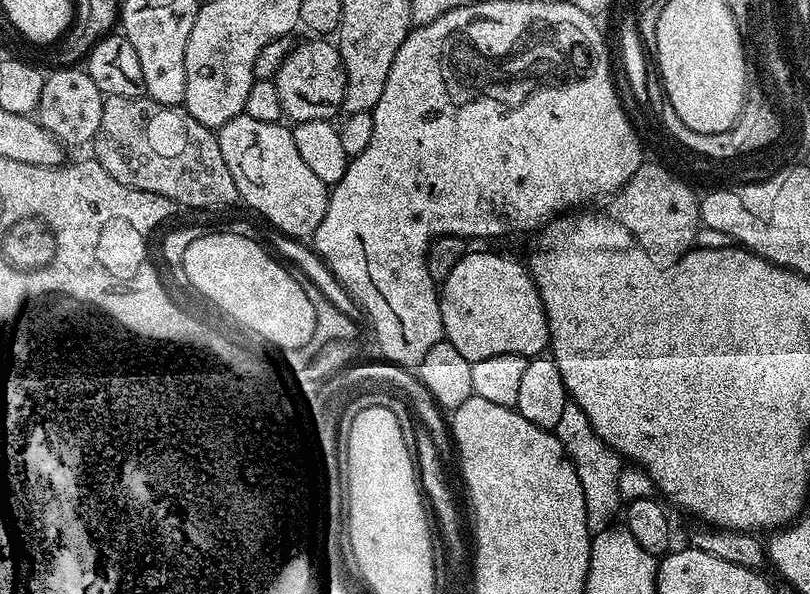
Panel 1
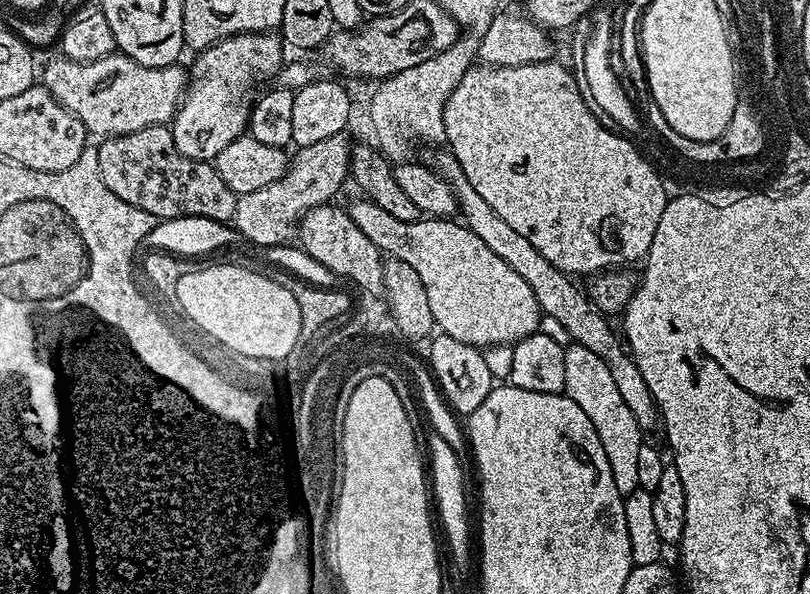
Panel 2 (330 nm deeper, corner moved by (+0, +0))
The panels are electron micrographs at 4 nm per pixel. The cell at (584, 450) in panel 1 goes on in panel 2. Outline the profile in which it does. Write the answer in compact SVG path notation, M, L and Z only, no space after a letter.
M569 343L564 350L564 365L566 366L566 382L564 383L564 392L578 406L582 406L584 413L594 422L594 430L598 430L598 438L602 442L602 450L606 450L606 458L610 462L610 474L614 474L614 486L623 496L629 496L636 488L640 487L638 482L638 450L642 443L642 431L634 420L634 414L630 412L626 401L621 397L617 383L614 382L611 370L594 354L594 350L586 350L586 346L581 344Z

